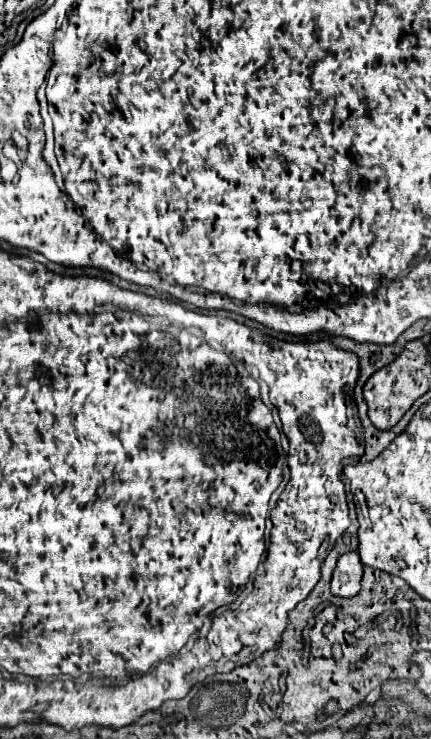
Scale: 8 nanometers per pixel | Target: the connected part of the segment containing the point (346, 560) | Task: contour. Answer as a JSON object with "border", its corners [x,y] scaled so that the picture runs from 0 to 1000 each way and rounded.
{"border":[[[805,747],[782,758],[773,782],[768,782],[768,801],[791,809],[814,809],[833,801],[833,788],[842,779],[842,766],[833,760],[828,747]]]}

